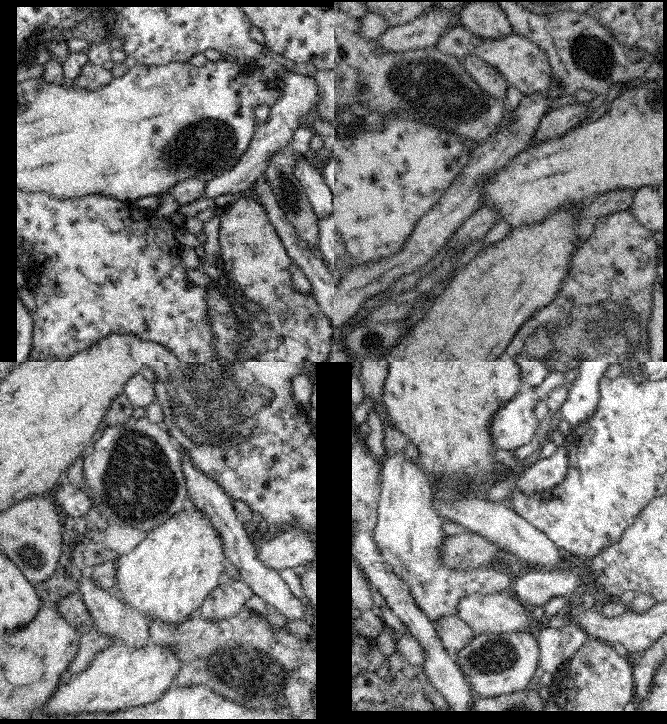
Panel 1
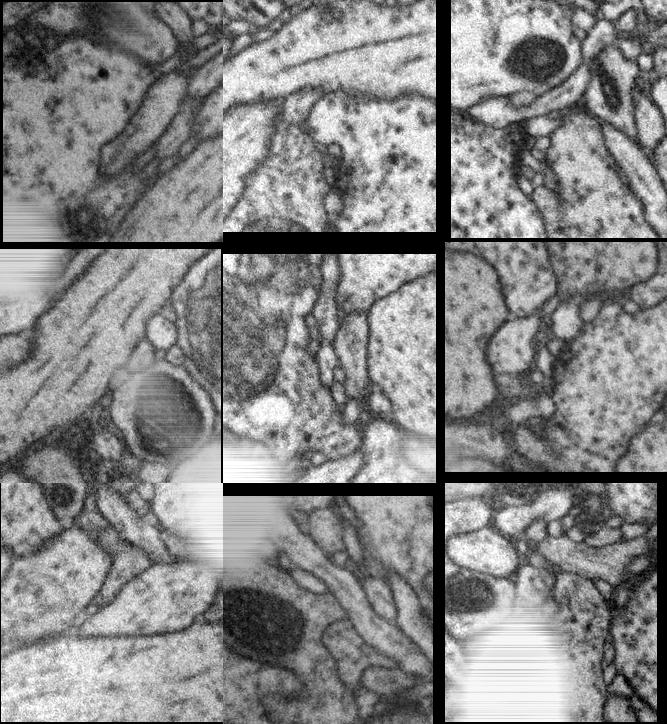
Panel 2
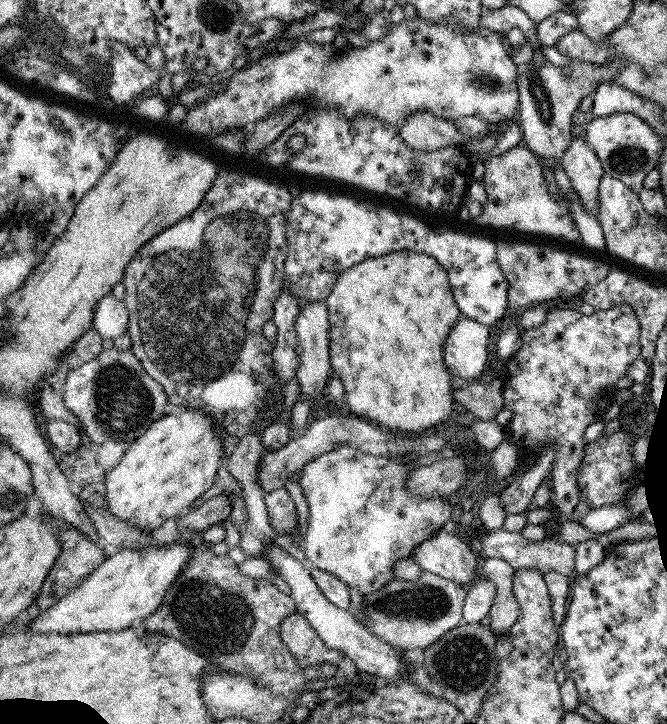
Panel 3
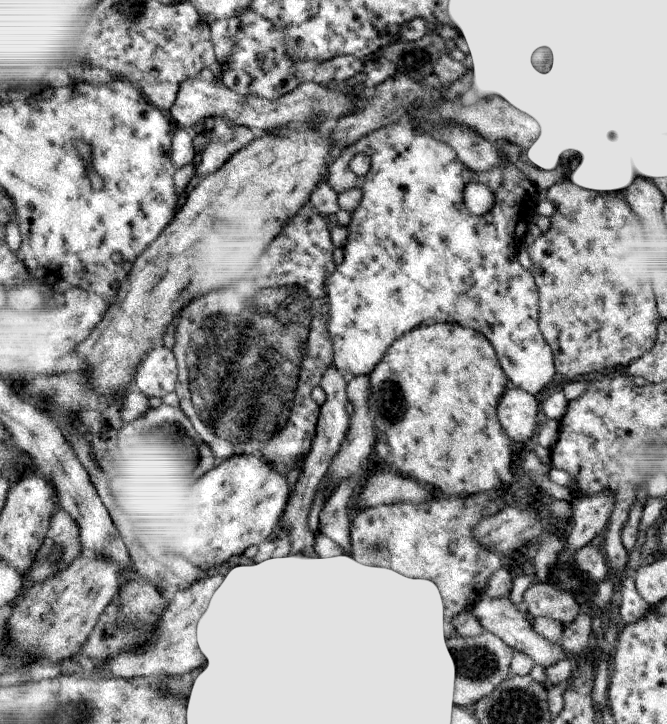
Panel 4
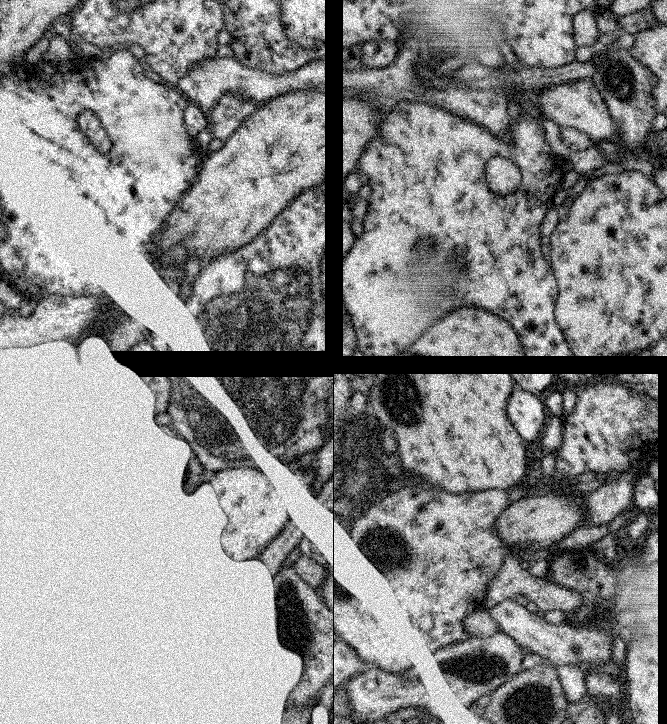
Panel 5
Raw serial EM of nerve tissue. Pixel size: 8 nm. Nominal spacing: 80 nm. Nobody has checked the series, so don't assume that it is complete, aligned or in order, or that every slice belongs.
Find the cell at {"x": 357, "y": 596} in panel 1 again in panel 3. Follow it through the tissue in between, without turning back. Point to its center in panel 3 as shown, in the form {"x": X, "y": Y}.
{"x": 284, "y": 514}

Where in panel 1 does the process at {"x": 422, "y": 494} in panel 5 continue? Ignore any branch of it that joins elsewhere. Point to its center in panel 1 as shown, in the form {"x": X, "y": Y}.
{"x": 410, "y": 535}

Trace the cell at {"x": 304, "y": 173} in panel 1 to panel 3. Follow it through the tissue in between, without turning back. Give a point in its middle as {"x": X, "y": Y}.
{"x": 581, "y": 163}

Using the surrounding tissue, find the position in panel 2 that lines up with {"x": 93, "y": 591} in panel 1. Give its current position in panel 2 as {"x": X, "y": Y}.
{"x": 122, "y": 524}

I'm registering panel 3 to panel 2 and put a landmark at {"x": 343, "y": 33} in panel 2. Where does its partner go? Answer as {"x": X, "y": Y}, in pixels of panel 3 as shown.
{"x": 296, "y": 70}

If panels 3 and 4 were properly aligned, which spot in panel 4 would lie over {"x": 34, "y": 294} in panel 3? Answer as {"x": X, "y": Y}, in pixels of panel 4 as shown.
{"x": 85, "y": 349}

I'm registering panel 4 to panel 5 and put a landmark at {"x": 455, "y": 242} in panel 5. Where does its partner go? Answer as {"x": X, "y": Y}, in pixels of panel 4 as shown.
{"x": 433, "y": 258}

